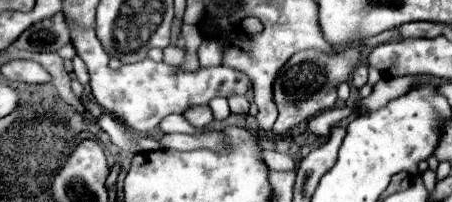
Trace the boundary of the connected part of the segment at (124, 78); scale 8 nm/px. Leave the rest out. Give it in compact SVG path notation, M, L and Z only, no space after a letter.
M70 27L70 35L78 57L82 57L88 67L90 87L96 103L104 111L118 117L124 125L140 133L150 133L166 115L184 113L192 105L206 105L212 97L228 97L230 93L244 95L250 85L242 71L236 71L226 65L208 69L202 67L196 73L186 73L178 71L172 65L144 59L140 63L122 65L118 71L112 71L108 67L108 53L102 49L102 43L98 41L94 31L74 31L74 27Z

